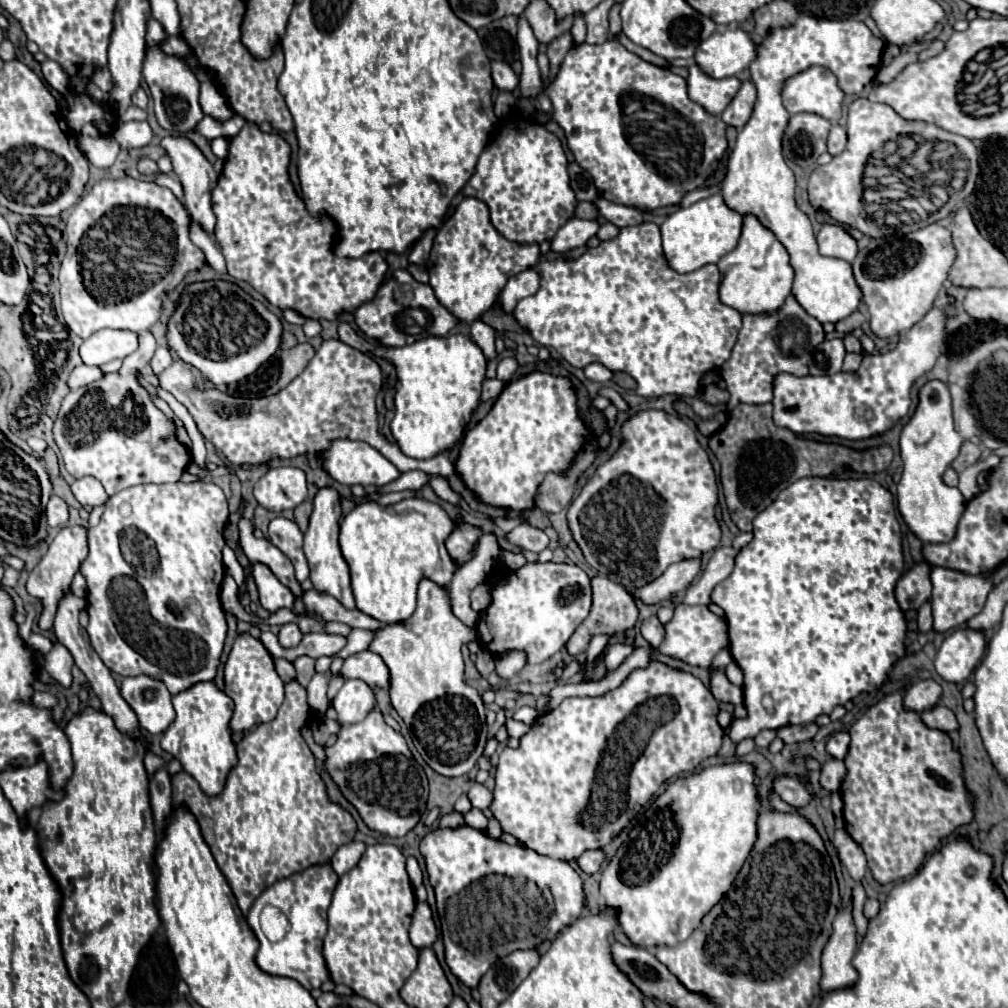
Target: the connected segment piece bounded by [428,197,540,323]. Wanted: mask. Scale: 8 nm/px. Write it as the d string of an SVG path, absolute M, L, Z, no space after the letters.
M464 197L456 213L434 237L428 261L430 285L438 301L448 311L452 311L462 323L472 323L492 307L506 281L534 267L538 257L540 245L518 245L508 241L490 223L490 211L486 203L474 197Z

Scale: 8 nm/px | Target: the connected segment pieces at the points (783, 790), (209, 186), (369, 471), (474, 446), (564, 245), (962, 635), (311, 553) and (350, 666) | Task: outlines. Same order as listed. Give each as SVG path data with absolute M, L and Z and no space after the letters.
M780 777L774 783L774 791L780 795L782 801L790 803L792 807L806 807L810 801L810 793L806 791L806 787L792 777Z
M168 135L160 141L160 145L168 151L170 159L172 159L172 165L174 165L174 173L178 175L182 187L184 187L184 203L186 203L186 209L190 213L190 217L208 233L208 235L214 235L214 225L216 225L216 217L212 213L212 189L216 187L218 183L218 173L212 169L212 163L200 153L200 149L184 139L184 137L174 137L174 135Z
M336 439L328 451L324 451L320 455L326 463L324 469L326 473L336 481L336 483L344 483L344 485L376 485L382 487L390 481L396 481L400 477L400 471L386 459L382 457L382 453L378 453L378 449L366 445L364 441L350 441L350 439Z
M528 373L506 383L488 415L462 441L454 463L462 483L474 497L492 507L528 511L546 473L566 473L572 459L592 443L594 435L578 415L578 397L568 377Z
M572 217L566 225L562 225L562 229L558 229L558 233L554 235L552 241L552 249L558 253L570 251L574 247L584 245L590 237L596 235L600 223L598 221L588 221L588 219L578 219Z
M980 629L952 631L936 653L934 667L938 675L952 683L962 683L970 677L986 651L986 635Z
M320 487L314 495L314 511L310 515L310 527L304 535L304 555L310 565L310 576L314 589L318 593L326 593L336 597L346 609L356 609L354 595L350 589L350 571L346 565L346 559L342 557L340 545L338 545L338 533L340 533L340 519L342 519L342 505L340 505L340 493L334 487Z
M362 651L344 659L342 675L350 679L360 679L368 683L372 689L390 687L390 671L386 669L386 663L372 651Z

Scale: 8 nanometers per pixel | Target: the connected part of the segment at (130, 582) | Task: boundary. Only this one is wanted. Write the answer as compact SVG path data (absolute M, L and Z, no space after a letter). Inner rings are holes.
M198 481L198 483L162 483L162 485L134 485L130 489L124 489L116 495L112 495L108 501L106 501L106 507L104 507L104 513L102 513L102 519L96 527L88 529L88 557L86 561L82 561L82 569L80 573L86 577L86 583L88 583L88 597L86 597L86 611L90 615L90 623L86 627L88 635L90 635L90 641L92 641L92 647L94 651L100 655L102 663L118 673L118 675L148 675L152 679L160 679L168 691L174 695L174 693L182 693L186 689L190 689L190 685L196 685L198 681L212 681L216 677L216 669L220 665L220 655L222 655L222 649L224 649L224 639L226 639L226 615L224 615L224 609L222 609L222 603L220 603L220 581L224 579L224 563L222 563L222 547L224 547L224 529L226 529L226 521L228 521L228 501L222 493L222 489L214 483L206 483L206 481ZM128 529L136 529L140 533L144 533L156 547L158 551L158 563L154 563L154 559L150 559L150 569L146 575L140 575L136 571L136 567L132 563L126 561L126 555L122 553L122 541L124 541L124 533ZM190 601L196 601L196 605L200 607L200 613L194 613L190 609ZM166 603L176 603L178 609L180 609L180 615L168 611Z

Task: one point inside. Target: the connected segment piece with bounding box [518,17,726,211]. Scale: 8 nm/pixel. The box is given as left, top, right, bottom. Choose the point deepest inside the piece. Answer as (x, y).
(630, 124)

